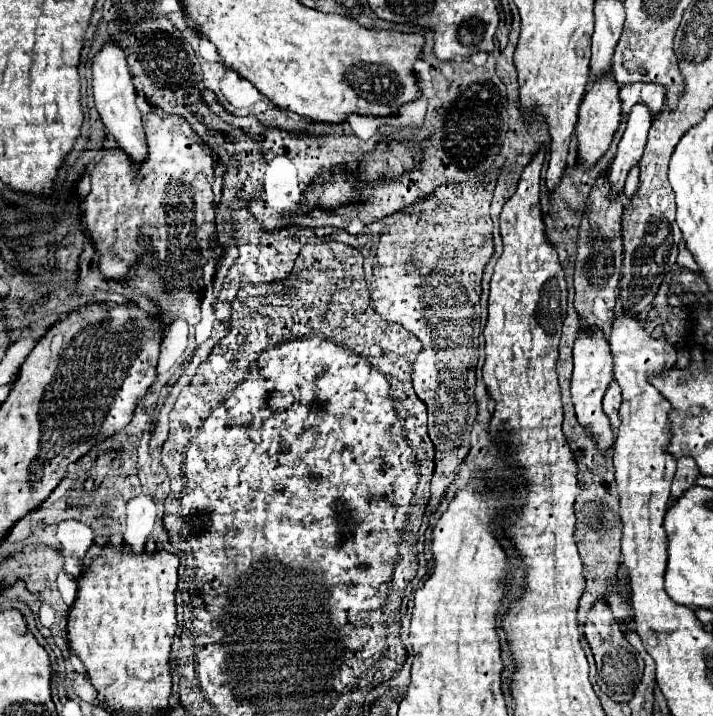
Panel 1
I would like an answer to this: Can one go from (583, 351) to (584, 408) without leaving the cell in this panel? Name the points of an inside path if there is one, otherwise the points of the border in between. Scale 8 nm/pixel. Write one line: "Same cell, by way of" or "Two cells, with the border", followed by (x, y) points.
Same cell, by way of (590, 359), (590, 382), (580, 398)

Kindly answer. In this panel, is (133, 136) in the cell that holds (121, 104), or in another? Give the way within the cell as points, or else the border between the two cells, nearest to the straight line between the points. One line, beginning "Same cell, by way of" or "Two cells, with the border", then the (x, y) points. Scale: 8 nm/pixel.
Same cell, by way of (119, 122)

